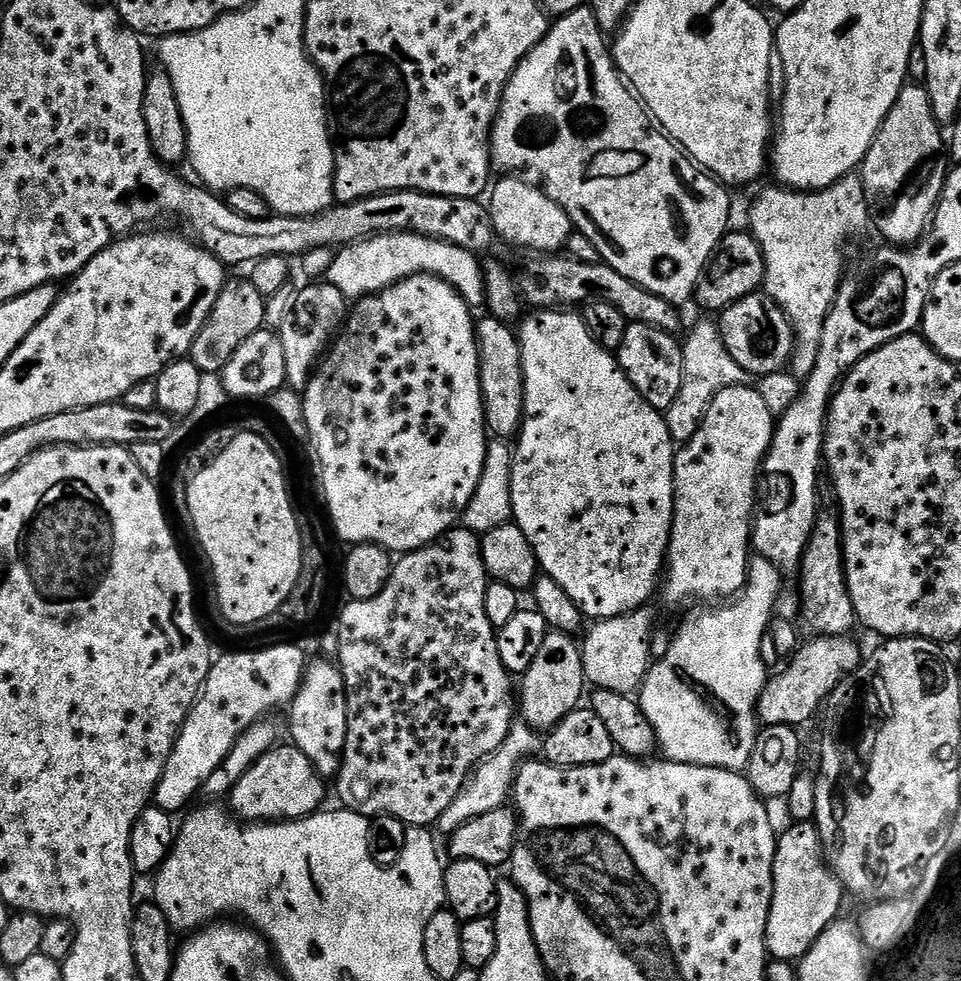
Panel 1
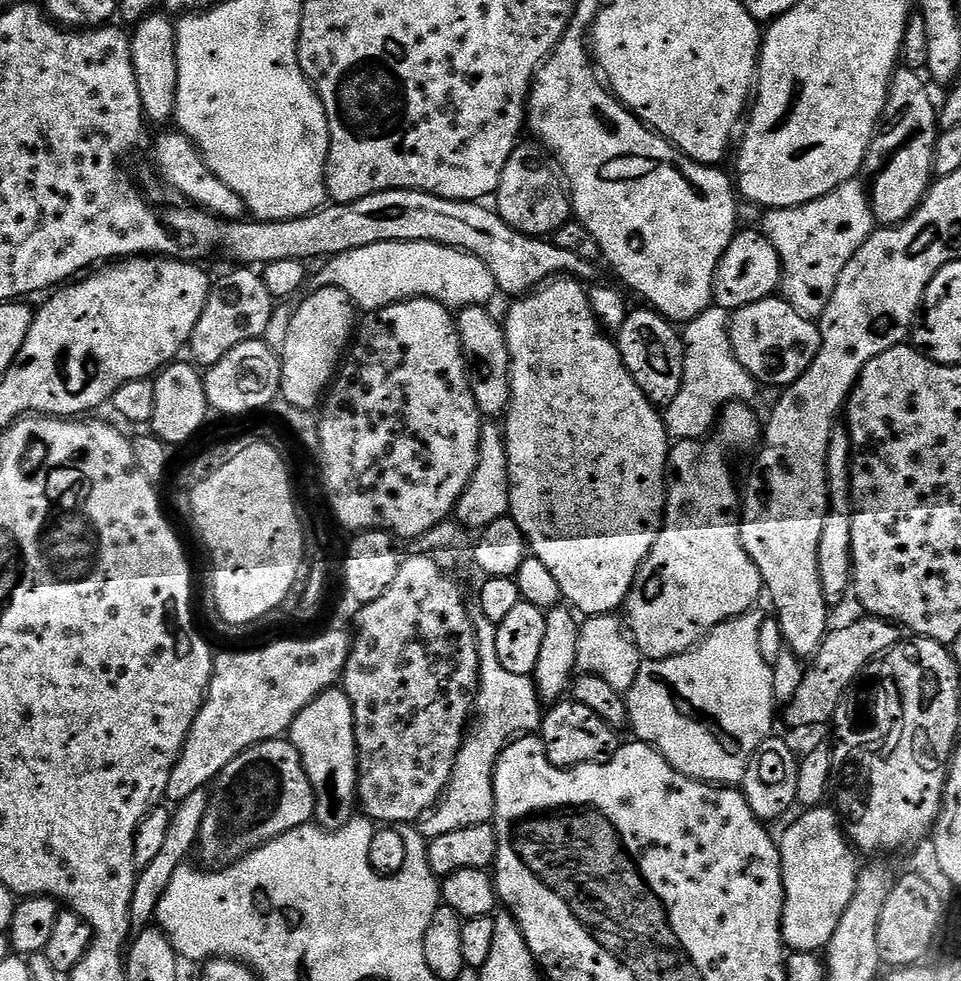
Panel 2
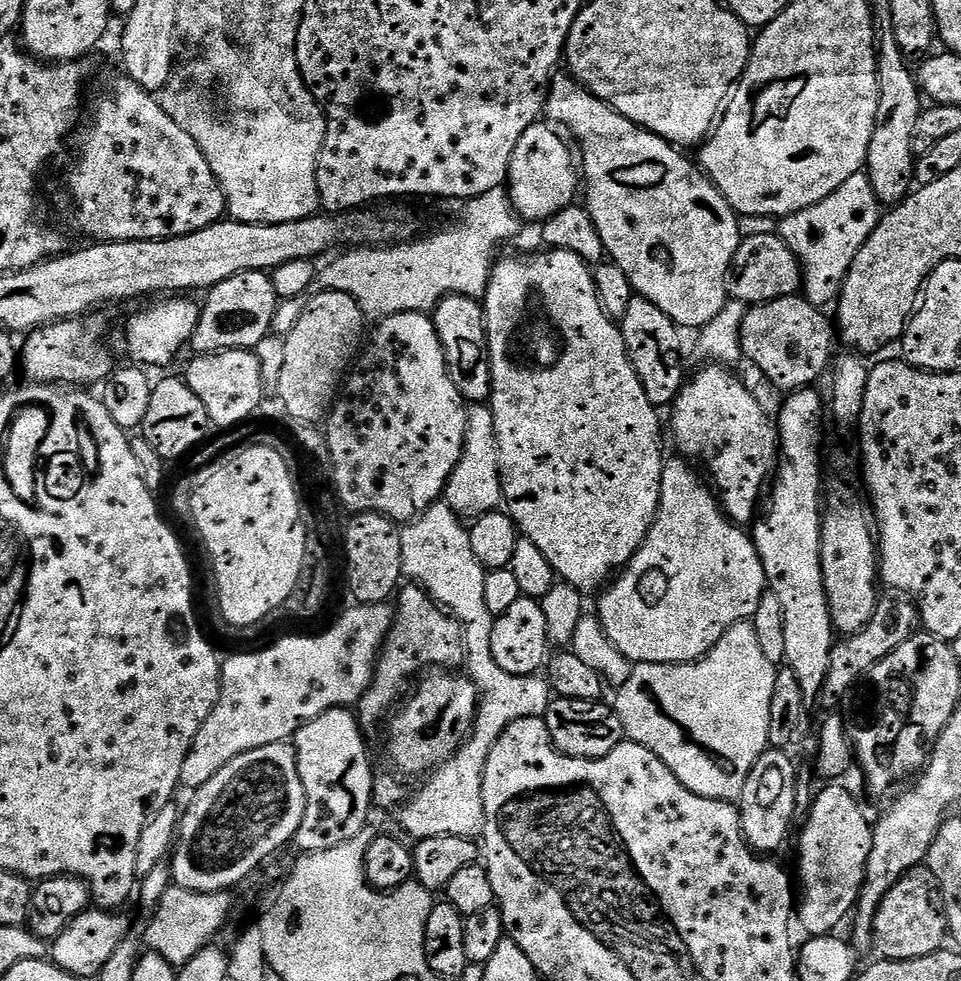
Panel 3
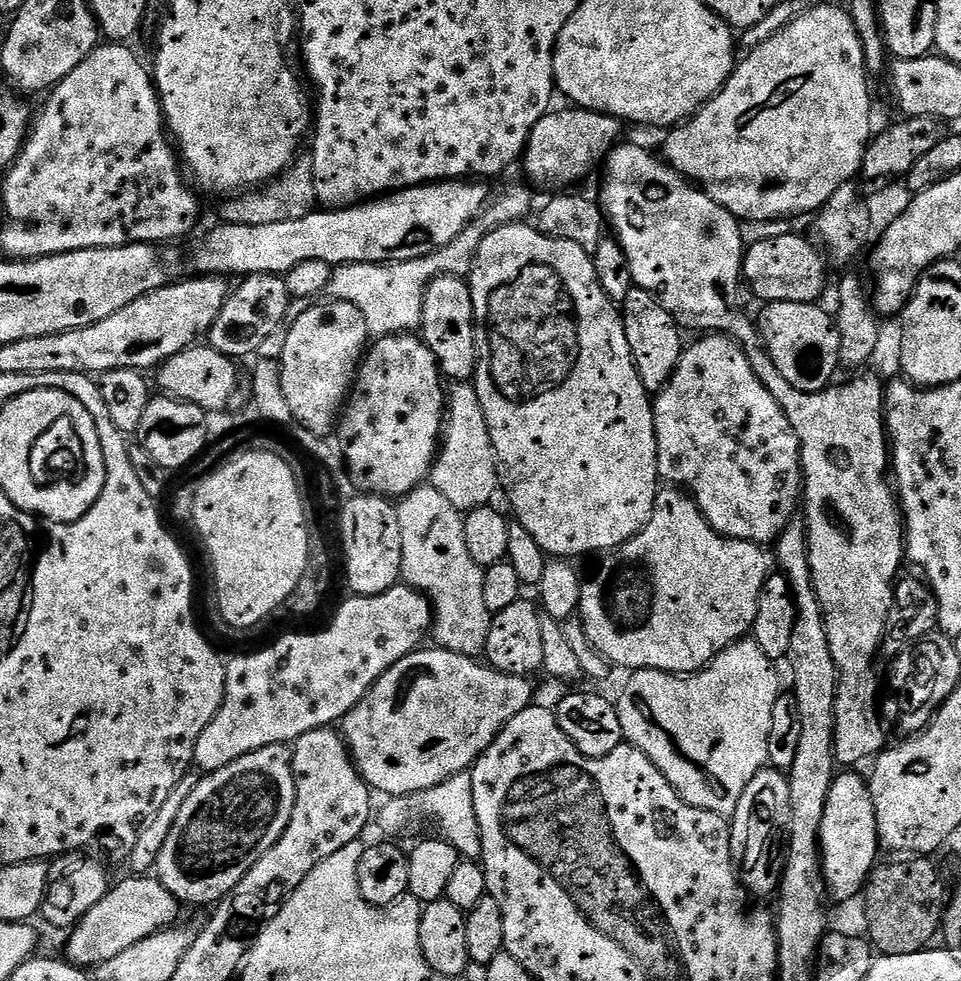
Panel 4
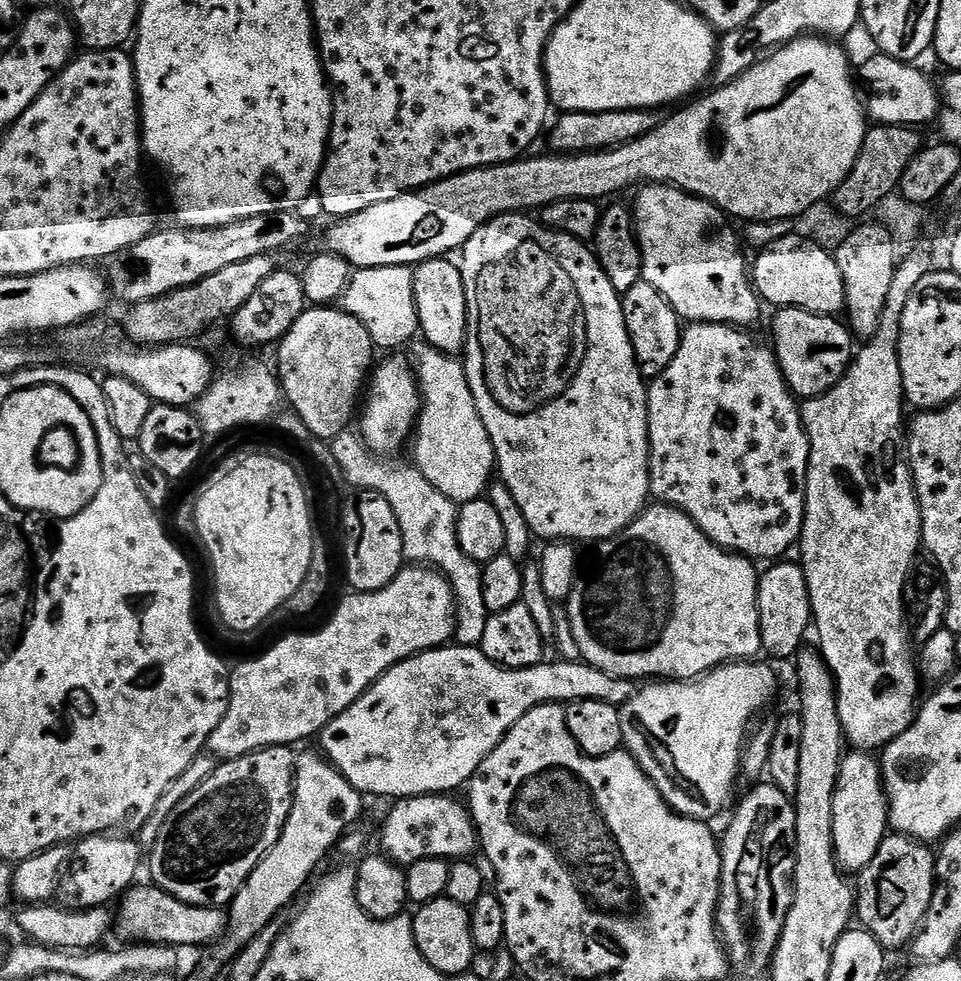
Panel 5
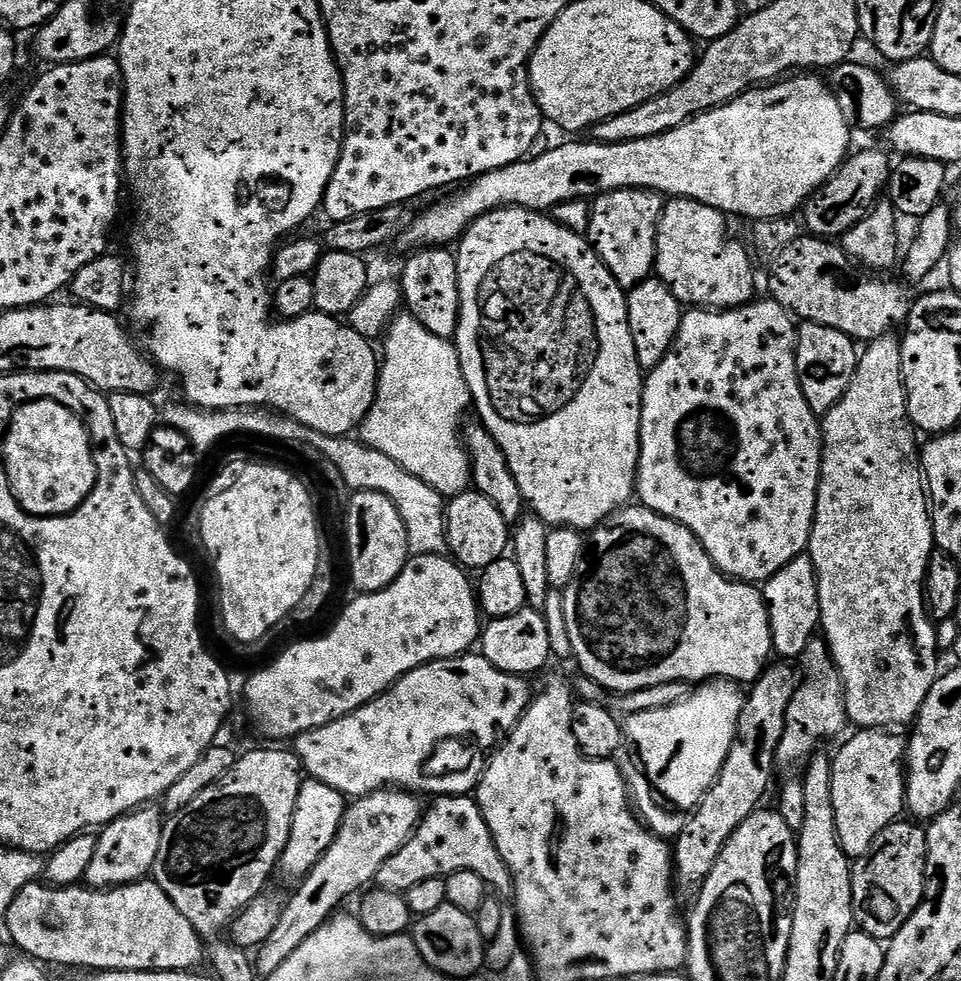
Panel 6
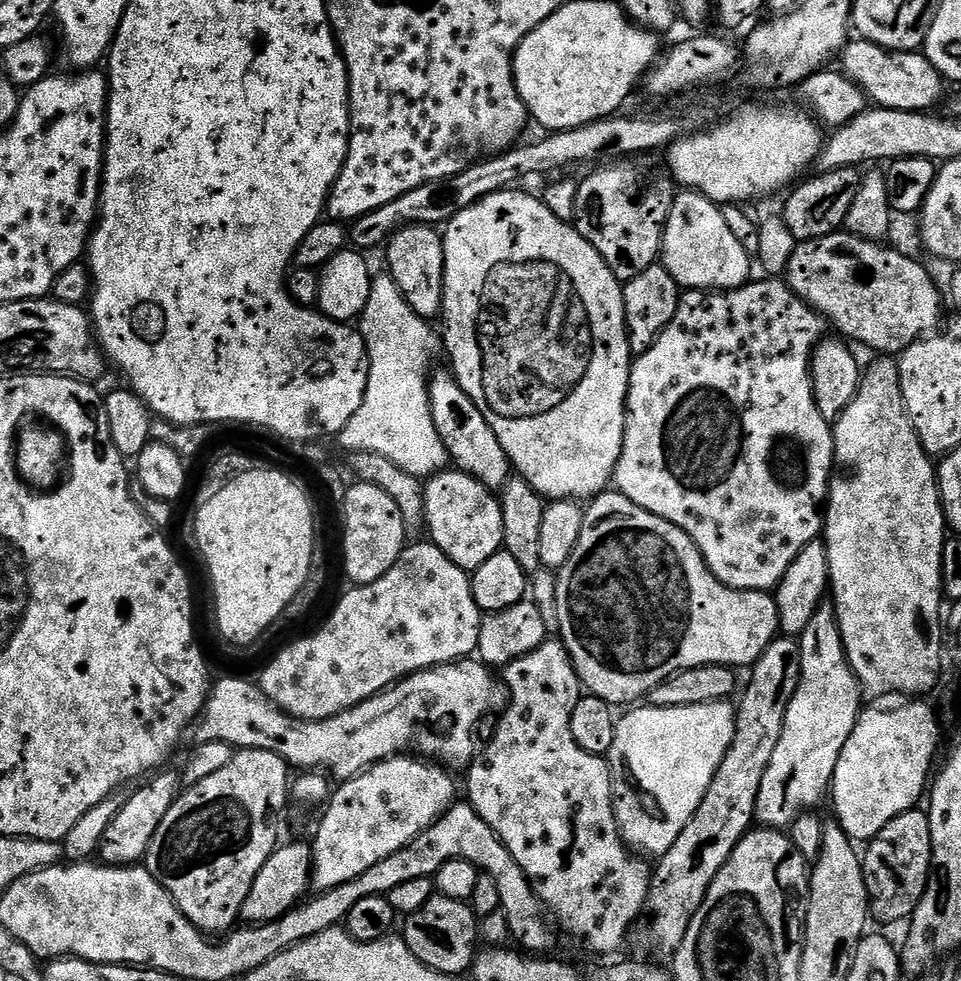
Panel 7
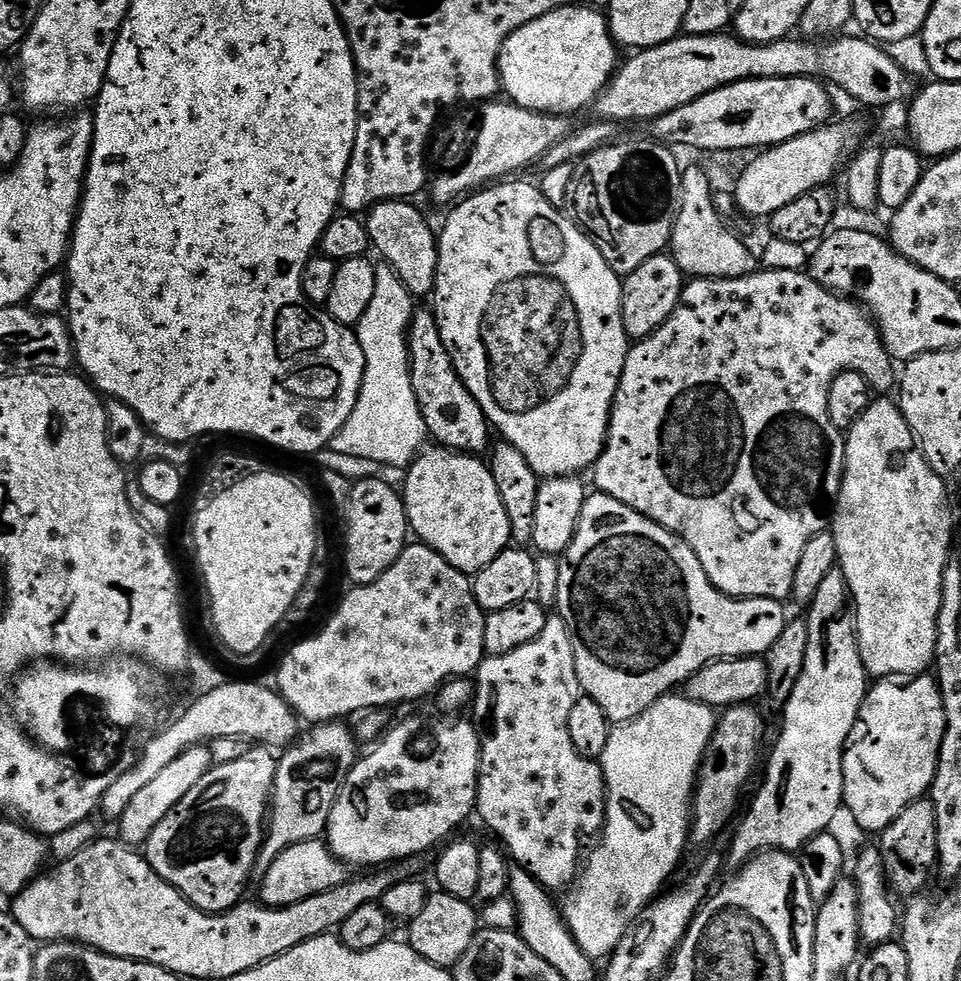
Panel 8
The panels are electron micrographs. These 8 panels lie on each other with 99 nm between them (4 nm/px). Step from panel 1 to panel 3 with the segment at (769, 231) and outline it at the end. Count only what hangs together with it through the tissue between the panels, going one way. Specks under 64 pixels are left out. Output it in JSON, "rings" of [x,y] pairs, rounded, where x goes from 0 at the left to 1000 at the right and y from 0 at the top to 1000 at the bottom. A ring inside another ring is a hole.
{"rings":[[[896,173],[880,181],[874,193],[864,198],[864,202],[855,202],[855,206],[839,214],[830,214],[811,225],[810,239],[832,268],[837,305],[854,316],[861,315],[861,310],[871,309],[884,271],[889,263],[893,263],[893,255],[897,255],[901,243],[905,243],[917,219],[916,203],[909,198],[902,174]]]}

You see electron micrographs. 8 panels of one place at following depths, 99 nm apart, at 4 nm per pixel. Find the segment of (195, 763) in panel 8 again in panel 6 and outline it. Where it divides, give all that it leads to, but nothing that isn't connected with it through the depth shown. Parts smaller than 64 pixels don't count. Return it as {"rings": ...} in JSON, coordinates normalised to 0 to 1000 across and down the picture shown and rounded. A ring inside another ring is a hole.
{"rings":[[[158,818],[131,832],[125,832],[116,840],[107,841],[106,847],[100,852],[98,873],[94,875],[94,883],[87,892],[91,904],[111,907],[151,896],[162,881],[170,845],[168,825]]]}

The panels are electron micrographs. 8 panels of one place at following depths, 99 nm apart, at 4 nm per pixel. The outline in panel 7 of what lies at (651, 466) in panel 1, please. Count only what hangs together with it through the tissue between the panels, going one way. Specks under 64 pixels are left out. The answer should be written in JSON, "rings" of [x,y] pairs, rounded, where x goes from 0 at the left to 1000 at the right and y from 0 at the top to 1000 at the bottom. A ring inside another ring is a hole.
{"rings":[[[541,194],[515,196],[502,202],[493,210],[481,214],[466,225],[461,233],[462,243],[462,313],[460,326],[466,329],[466,335],[460,338],[460,351],[466,355],[468,378],[485,398],[485,402],[502,418],[502,426],[510,430],[510,438],[518,442],[522,459],[527,459],[536,484],[541,485],[567,511],[597,510],[612,512],[624,505],[638,492],[641,484],[641,472],[647,463],[649,435],[653,421],[653,394],[660,360],[653,348],[653,333],[649,323],[649,295],[635,271],[626,267],[622,255],[610,247],[590,224],[582,224],[566,209],[561,199],[553,200]]]}

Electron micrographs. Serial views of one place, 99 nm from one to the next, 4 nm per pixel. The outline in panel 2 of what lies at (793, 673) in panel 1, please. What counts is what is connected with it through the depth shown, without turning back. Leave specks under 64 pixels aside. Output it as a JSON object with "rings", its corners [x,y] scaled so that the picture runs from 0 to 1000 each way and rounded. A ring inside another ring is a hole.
{"rings":[[[896,627],[896,632],[879,640],[867,639],[857,649],[855,659],[844,670],[837,682],[830,707],[815,723],[816,734],[824,742],[849,742],[852,738],[865,739],[872,724],[874,713],[891,696],[891,692],[907,673],[920,668],[939,651],[939,641],[927,632],[913,628]]]}

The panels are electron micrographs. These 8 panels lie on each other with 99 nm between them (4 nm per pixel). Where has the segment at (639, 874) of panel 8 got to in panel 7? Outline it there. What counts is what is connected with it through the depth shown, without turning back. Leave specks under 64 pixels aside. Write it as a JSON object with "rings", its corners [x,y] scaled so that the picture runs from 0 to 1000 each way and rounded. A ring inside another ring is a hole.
{"rings":[[[748,714],[730,720],[704,722],[662,720],[642,733],[641,751],[631,774],[637,801],[637,825],[641,827],[641,838],[649,859],[659,870],[680,875],[691,873],[693,866],[706,858],[706,850],[710,850],[714,838],[722,834],[751,773],[762,758],[766,722],[760,719],[758,714]]]}

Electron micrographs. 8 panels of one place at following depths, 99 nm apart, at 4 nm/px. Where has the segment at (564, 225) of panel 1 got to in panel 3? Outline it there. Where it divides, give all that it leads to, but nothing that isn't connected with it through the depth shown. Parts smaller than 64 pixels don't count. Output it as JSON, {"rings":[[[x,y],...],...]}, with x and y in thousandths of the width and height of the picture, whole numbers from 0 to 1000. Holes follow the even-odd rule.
{"rings":[[[559,124],[543,137],[543,141],[539,141],[539,149],[535,149],[527,191],[529,203],[542,225],[571,224],[581,218],[581,214],[593,210],[600,203],[599,191],[602,193],[606,188],[601,167],[595,164],[595,155],[582,137],[573,125]]]}

